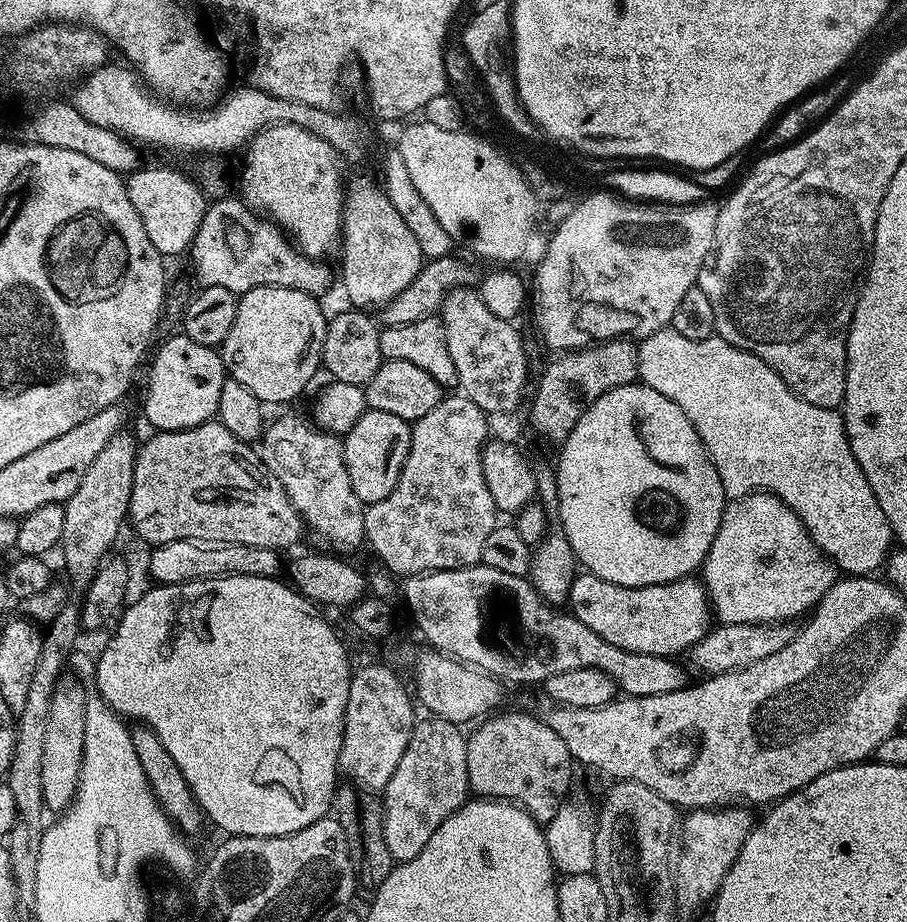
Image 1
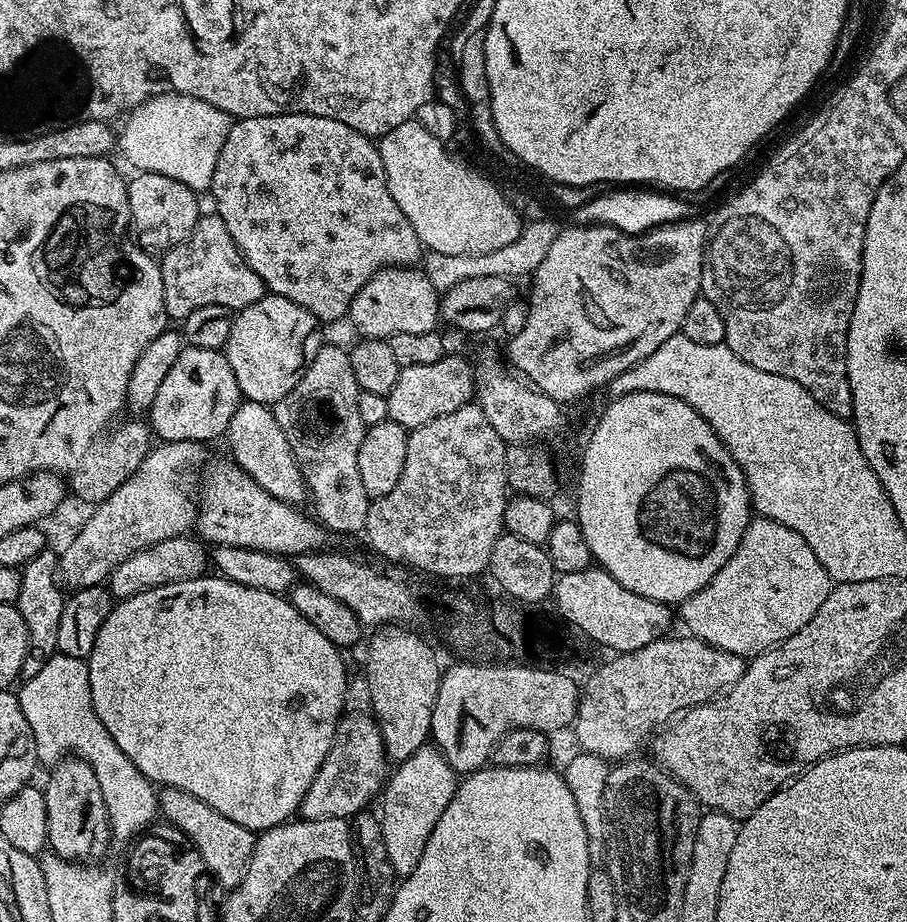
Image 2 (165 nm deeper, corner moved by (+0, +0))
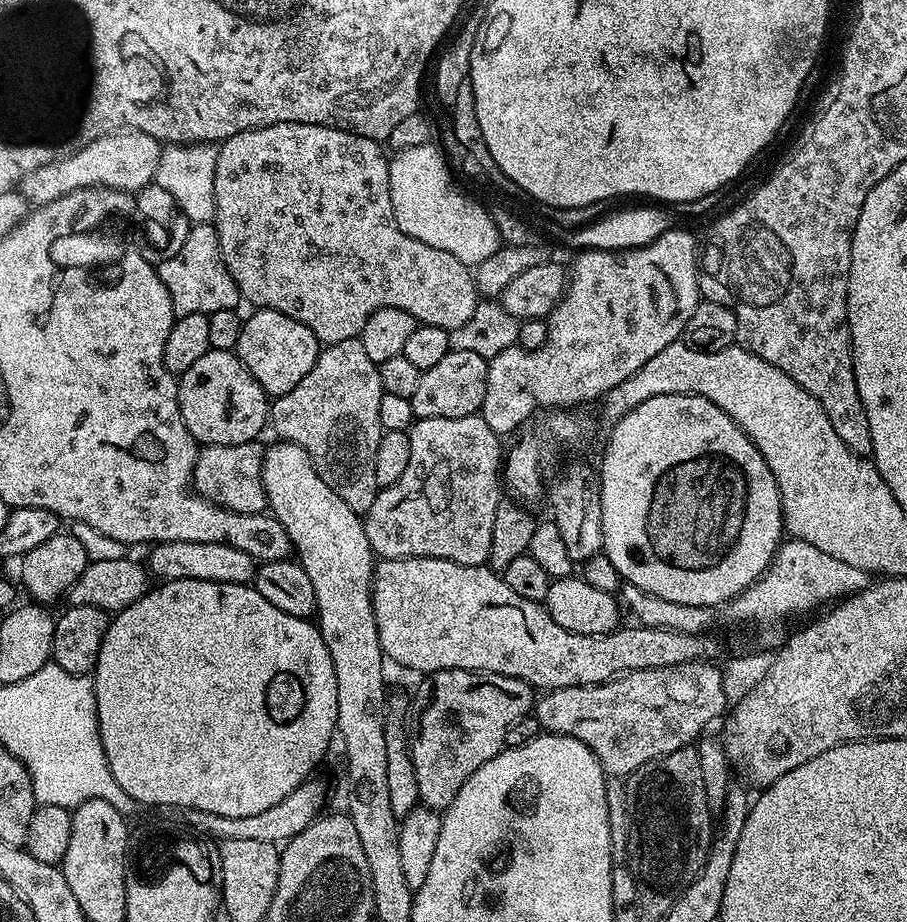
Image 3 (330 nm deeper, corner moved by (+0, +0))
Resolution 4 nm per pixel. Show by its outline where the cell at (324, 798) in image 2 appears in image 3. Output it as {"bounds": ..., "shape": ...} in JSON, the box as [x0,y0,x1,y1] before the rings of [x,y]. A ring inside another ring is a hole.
{"bounds":[183,779,324,846],"shape":[[[316,779],[305,780],[297,788],[290,790],[290,794],[286,794],[286,798],[282,798],[282,802],[278,802],[278,806],[269,806],[267,810],[262,810],[259,814],[250,814],[246,818],[226,818],[222,814],[210,814],[206,810],[190,808],[183,813],[185,820],[183,823],[189,829],[195,830],[205,837],[216,836],[215,838],[220,840],[255,838],[258,842],[270,842],[280,846],[293,840],[302,830],[309,828],[312,821],[321,815],[320,807],[324,804],[324,784]]]}

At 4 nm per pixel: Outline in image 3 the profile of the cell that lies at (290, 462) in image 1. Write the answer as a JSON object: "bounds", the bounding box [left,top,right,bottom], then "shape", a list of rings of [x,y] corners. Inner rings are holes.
{"bounds":[270,338,384,514],"shape":[[[357,338],[327,345],[310,374],[306,374],[306,378],[302,378],[294,390],[275,397],[270,404],[270,428],[277,432],[277,437],[302,446],[306,454],[310,454],[310,462],[314,462],[322,482],[326,482],[326,486],[330,486],[330,490],[334,490],[334,494],[338,494],[338,498],[342,498],[350,510],[361,514],[367,514],[370,506],[374,506],[378,491],[374,478],[374,454],[382,435],[378,406],[384,393],[380,369],[374,362],[370,362],[366,349]]]}

